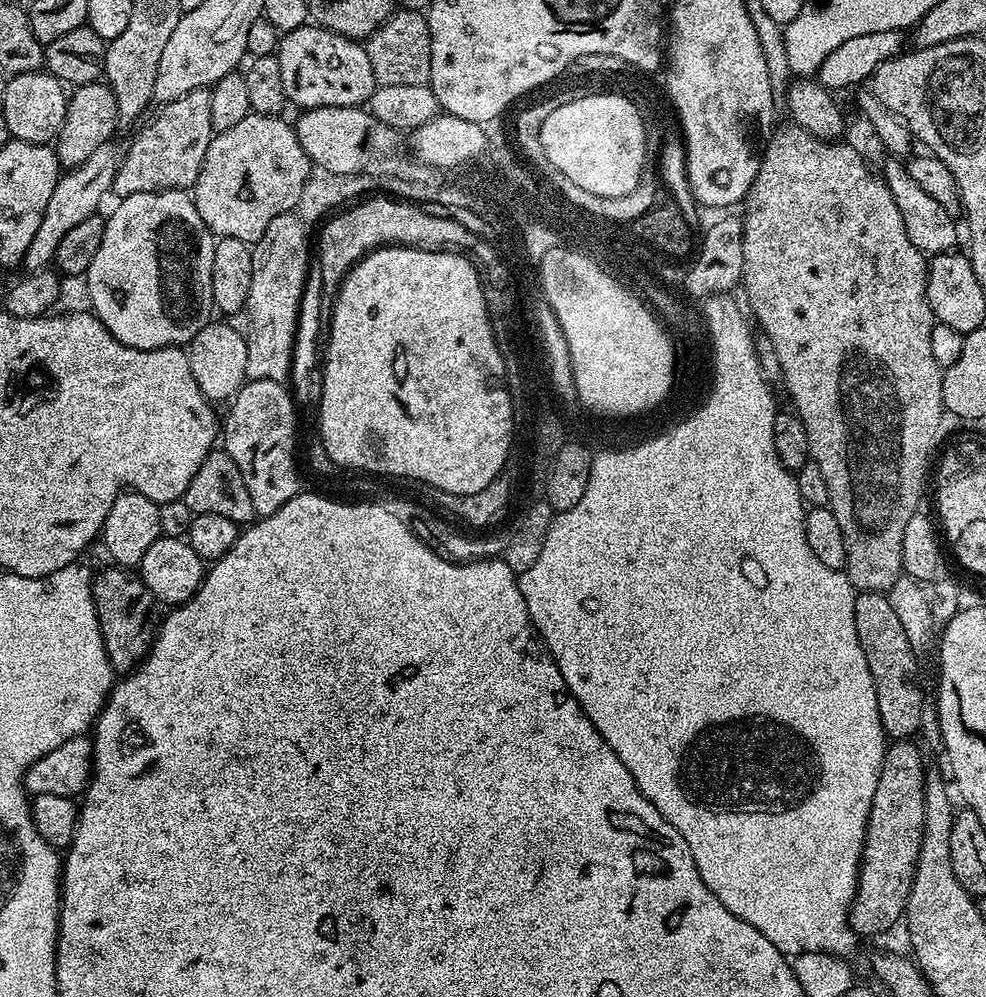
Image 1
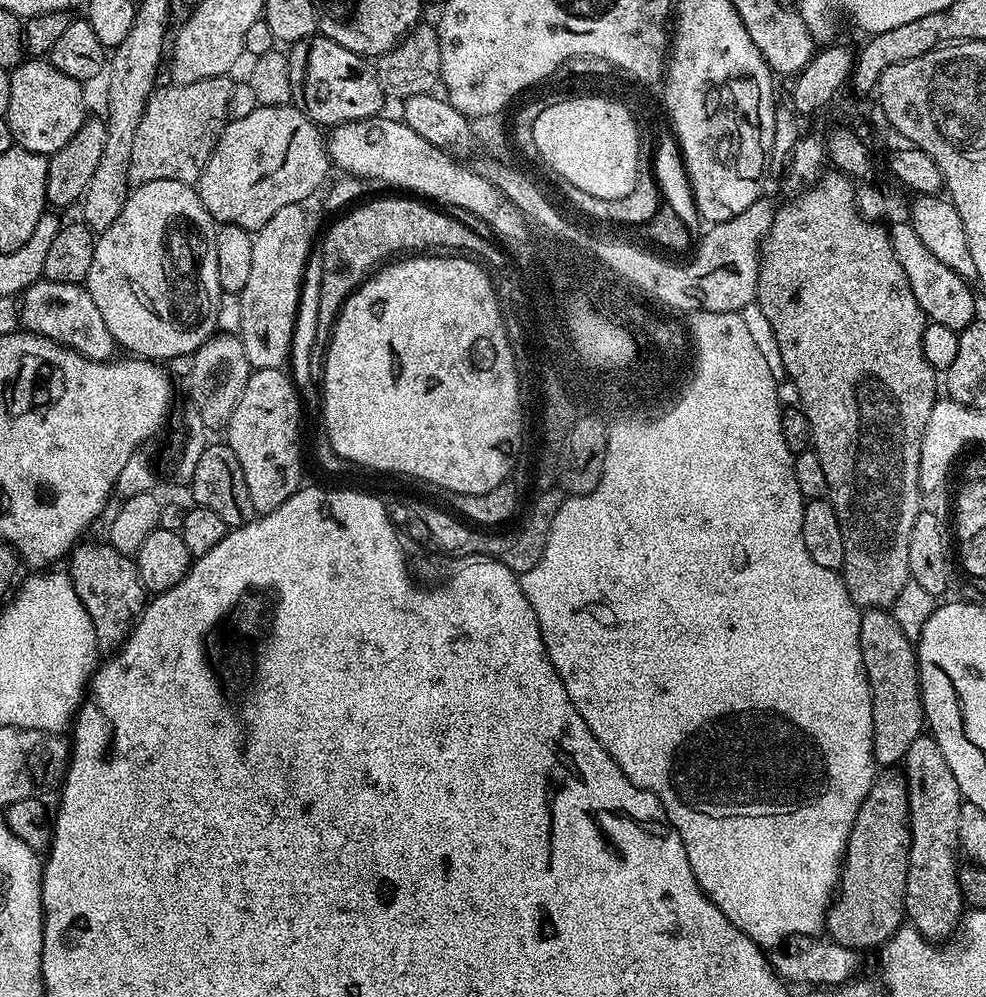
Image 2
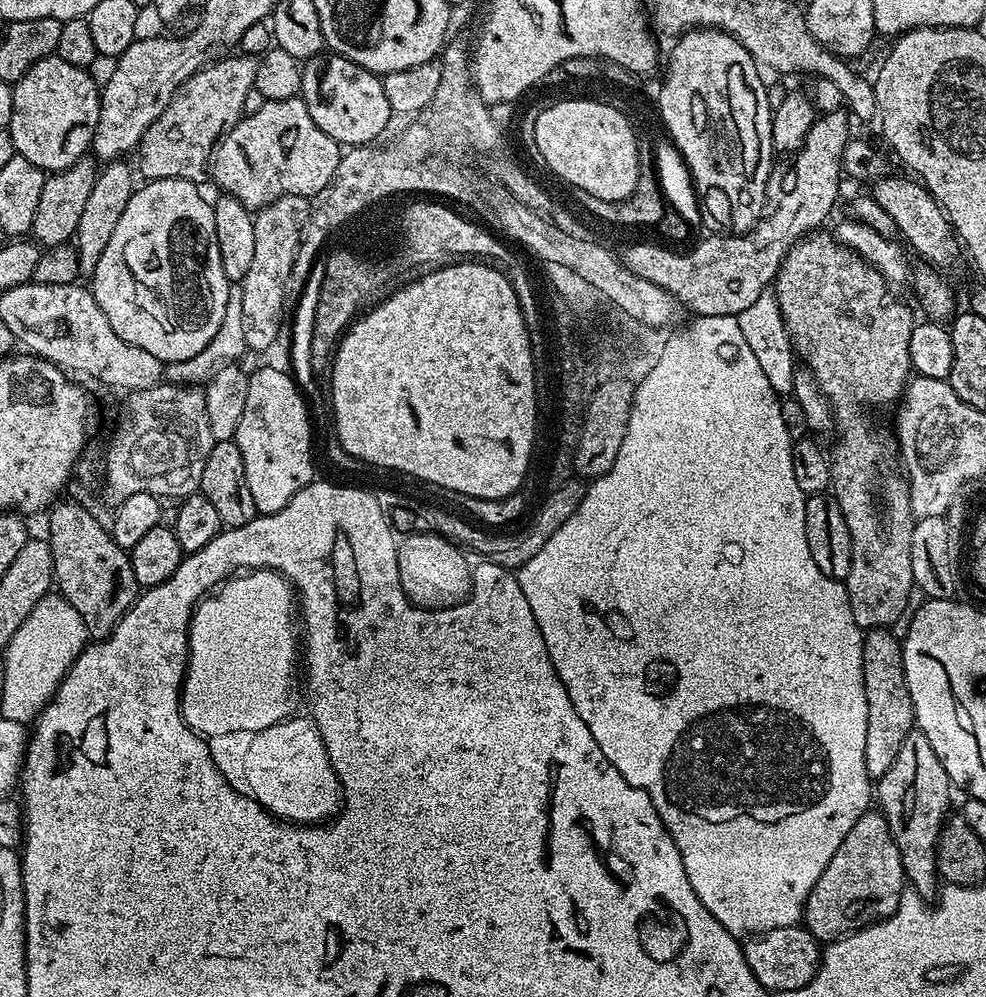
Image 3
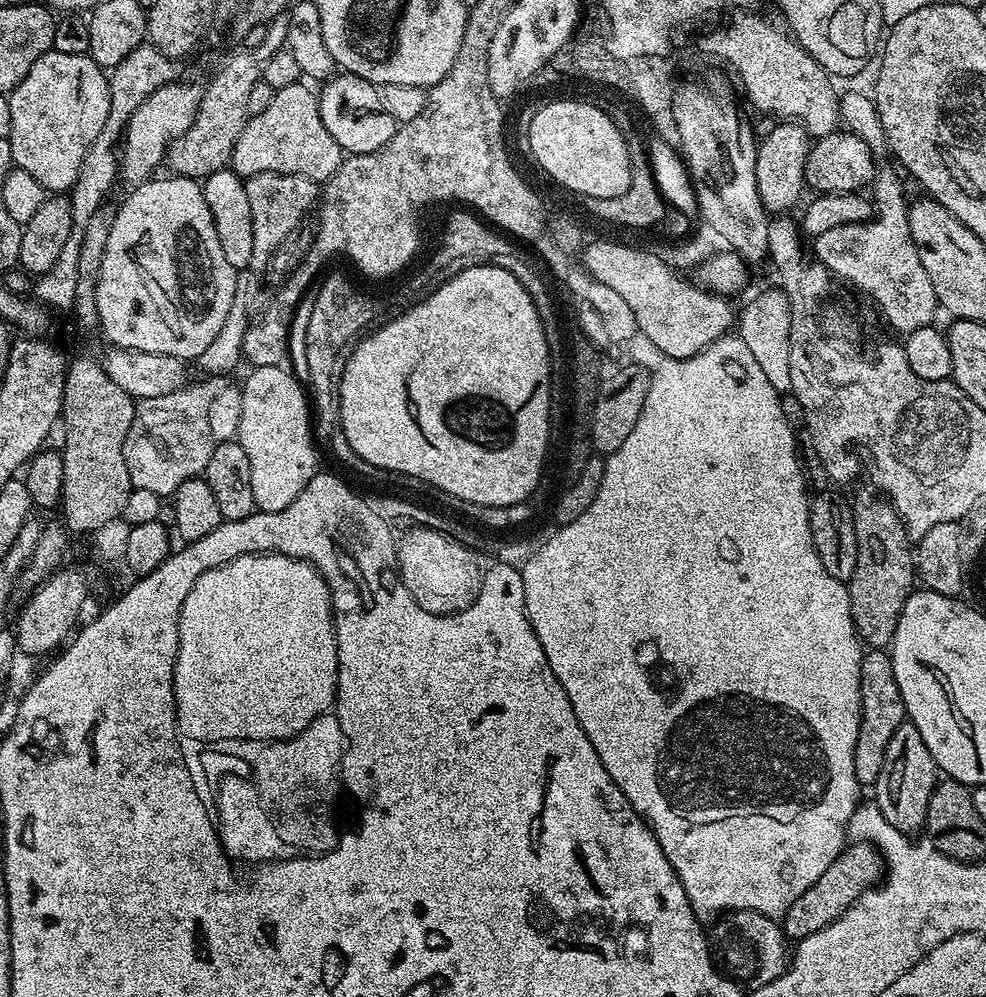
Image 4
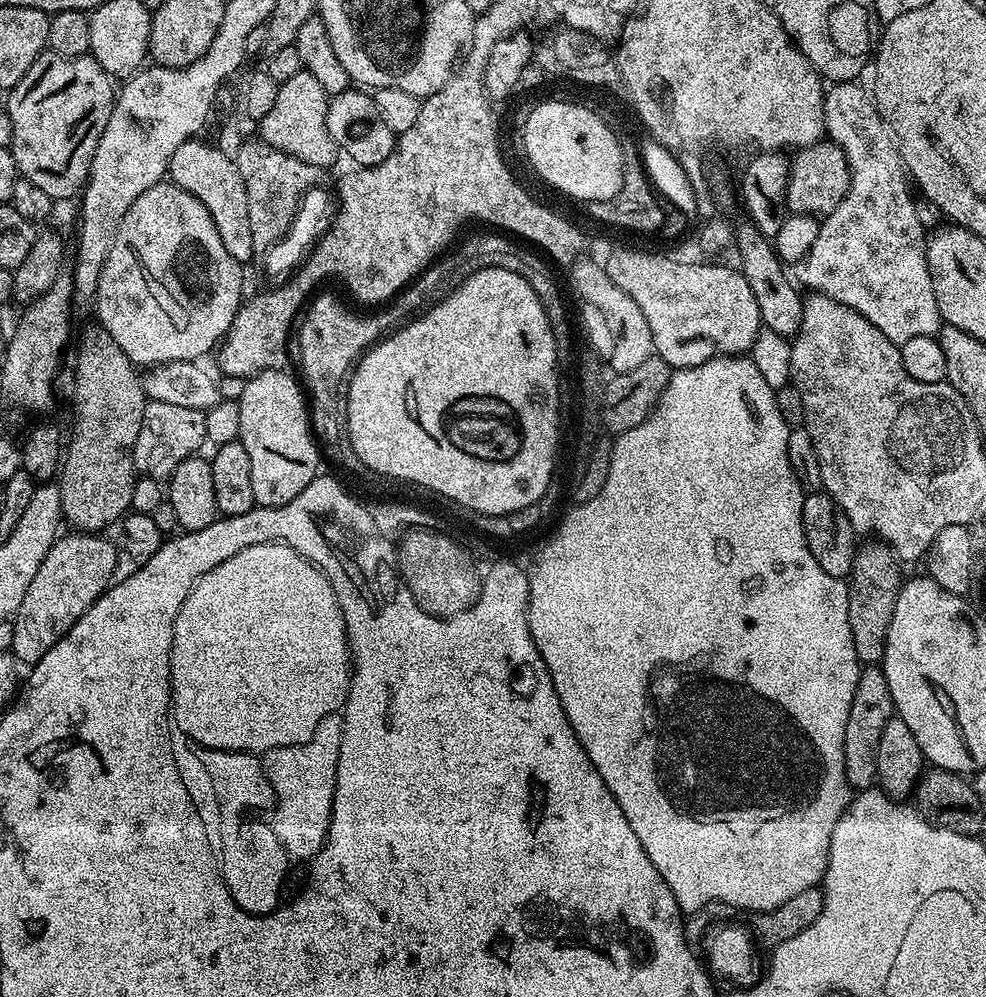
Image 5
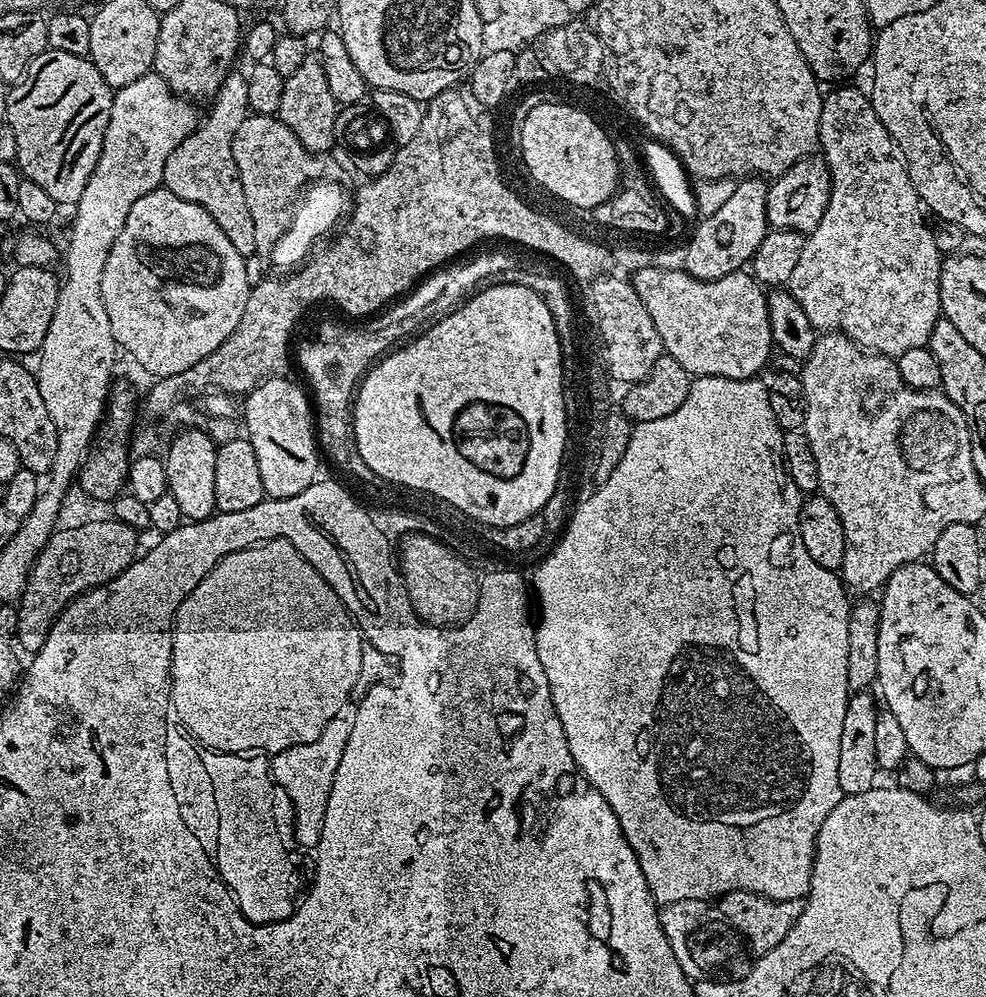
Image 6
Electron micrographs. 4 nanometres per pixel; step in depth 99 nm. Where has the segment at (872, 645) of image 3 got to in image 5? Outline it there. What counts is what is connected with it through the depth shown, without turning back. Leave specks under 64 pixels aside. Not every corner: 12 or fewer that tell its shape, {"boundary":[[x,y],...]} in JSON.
{"boundary":[[861,667],[846,720],[849,788],[877,783],[878,738],[893,718],[883,667]]}

